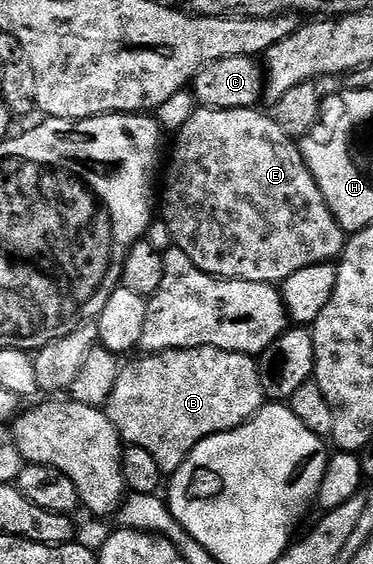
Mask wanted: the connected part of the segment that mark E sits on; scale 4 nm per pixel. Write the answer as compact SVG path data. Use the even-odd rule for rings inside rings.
M197 107L194 114L190 114L190 118L185 124L181 124L175 133L176 145L172 148L172 161L168 164L168 173L164 176L164 213L162 219L164 225L170 230L172 242L175 247L182 250L182 254L186 254L186 258L190 258L190 262L194 262L194 266L198 266L198 270L202 270L211 276L217 276L223 280L245 280L246 282L262 282L263 284L281 285L286 278L290 278L290 274L294 274L297 270L302 270L302 266L310 266L311 264L327 264L335 261L340 253L344 251L346 243L346 233L340 229L340 223L334 218L334 214L330 210L330 206L326 206L326 200L322 198L322 192L318 190L318 182L314 182L314 178L310 174L310 170L306 166L304 159L300 154L299 143L293 137L286 134L286 130L282 130L282 126L278 126L278 122L268 113L260 112L256 108L239 108L238 110L218 110L217 108Z

